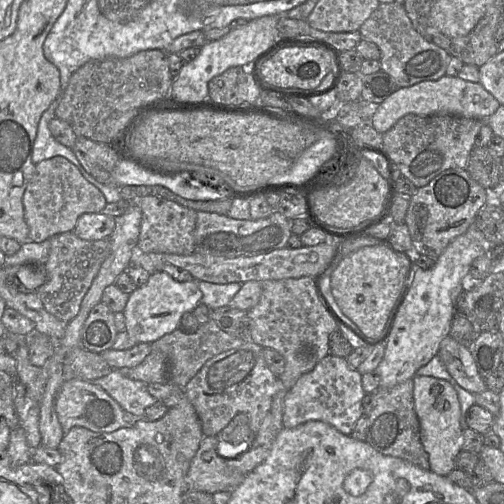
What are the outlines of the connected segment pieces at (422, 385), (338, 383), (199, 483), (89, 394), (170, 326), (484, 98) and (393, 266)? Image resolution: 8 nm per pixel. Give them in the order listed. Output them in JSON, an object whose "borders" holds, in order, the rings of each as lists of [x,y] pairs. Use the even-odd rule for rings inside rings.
{"borders":[[[[415,375],[413,384],[414,409],[419,420],[421,442],[429,455],[429,470],[447,476],[455,469],[455,459],[462,450],[463,444],[458,394],[449,381],[432,376]]],[[[328,354],[289,390],[285,398],[283,425],[294,428],[308,421],[319,420],[350,436],[356,421],[363,415],[362,400],[365,395],[360,372],[352,369],[346,358]]],[[[204,435],[187,474],[187,487],[189,489],[211,494],[220,491],[232,492],[245,480],[247,474],[242,474],[228,466],[227,459],[232,459],[233,457],[224,458],[219,454],[218,443],[219,440],[216,436]]],[[[80,378],[69,379],[62,385],[56,397],[55,410],[65,433],[73,427],[85,427],[94,432],[109,433],[132,425],[135,419],[101,387]]],[[[163,271],[151,274],[143,286],[137,287],[129,294],[123,311],[128,335],[139,343],[152,344],[177,329],[182,315],[193,311],[199,303],[202,303],[202,292],[197,281],[200,280],[177,281]]],[[[444,75],[438,80],[422,81],[410,87],[399,88],[389,95],[374,113],[370,123],[384,134],[403,116],[454,115],[465,118],[486,120],[500,106],[498,100],[480,82],[474,83],[457,76]]],[[[379,243],[348,254],[329,276],[331,294],[337,305],[360,329],[365,339],[377,340],[382,335],[402,292],[406,268],[407,260],[402,254]]]]}

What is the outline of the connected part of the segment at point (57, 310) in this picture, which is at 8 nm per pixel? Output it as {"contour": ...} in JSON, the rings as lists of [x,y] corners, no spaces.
{"contour":[[[73,232],[57,234],[49,239],[50,252],[45,263],[47,280],[37,294],[50,314],[68,323],[79,313],[84,296],[109,255],[110,242],[108,239],[84,240]]]}

